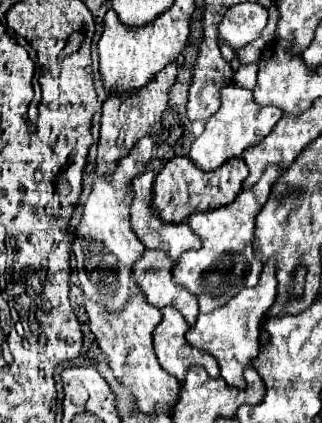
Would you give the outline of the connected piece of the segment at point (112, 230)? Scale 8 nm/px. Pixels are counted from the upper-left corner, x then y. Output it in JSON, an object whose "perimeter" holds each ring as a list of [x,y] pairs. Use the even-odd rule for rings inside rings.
{"perimeter":[[[152,135],[142,137],[130,149],[130,155],[118,161],[118,167],[112,173],[110,181],[106,179],[94,181],[92,193],[88,195],[88,201],[82,207],[80,227],[76,229],[74,255],[80,267],[78,277],[82,279],[82,291],[90,301],[102,303],[108,311],[118,311],[118,307],[124,307],[128,303],[128,297],[130,297],[128,285],[130,285],[132,267],[146,251],[146,247],[130,227],[130,199],[134,195],[134,191],[130,191],[130,183],[134,177],[144,173],[142,169],[152,159],[152,149],[154,149]],[[106,253],[110,253],[114,259],[114,265],[108,265],[108,269],[104,263],[104,257],[108,257]]]}

